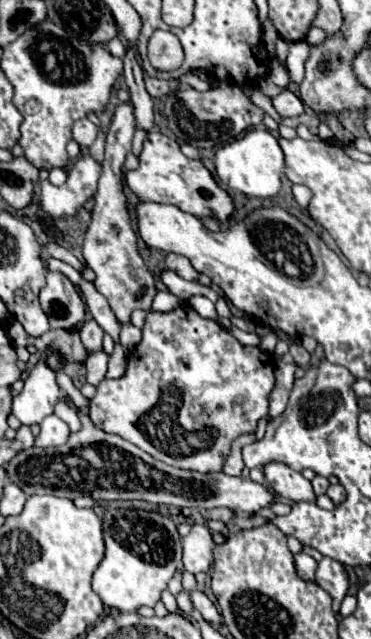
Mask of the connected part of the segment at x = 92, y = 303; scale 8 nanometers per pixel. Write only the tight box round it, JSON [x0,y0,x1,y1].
[44,257,120,343]

